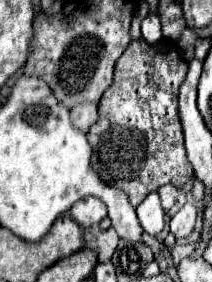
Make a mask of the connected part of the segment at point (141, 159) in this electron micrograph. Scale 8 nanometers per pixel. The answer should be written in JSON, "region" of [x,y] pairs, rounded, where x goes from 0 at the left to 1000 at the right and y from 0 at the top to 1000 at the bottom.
{"region":[[[675,135],[627,142],[618,163],[552,213],[533,298],[505,312],[505,326],[467,362],[467,426],[410,468],[410,496],[439,525],[429,582],[448,610],[495,652],[580,667],[580,681],[599,681],[608,716],[627,730],[646,730],[693,688],[731,681],[750,660],[816,652],[825,667],[863,667],[910,638],[910,596],[873,553],[844,376],[835,376],[844,305],[873,284],[873,262],[882,262],[882,220],[854,199],[825,149],[759,142],[750,156],[693,156]]]}

